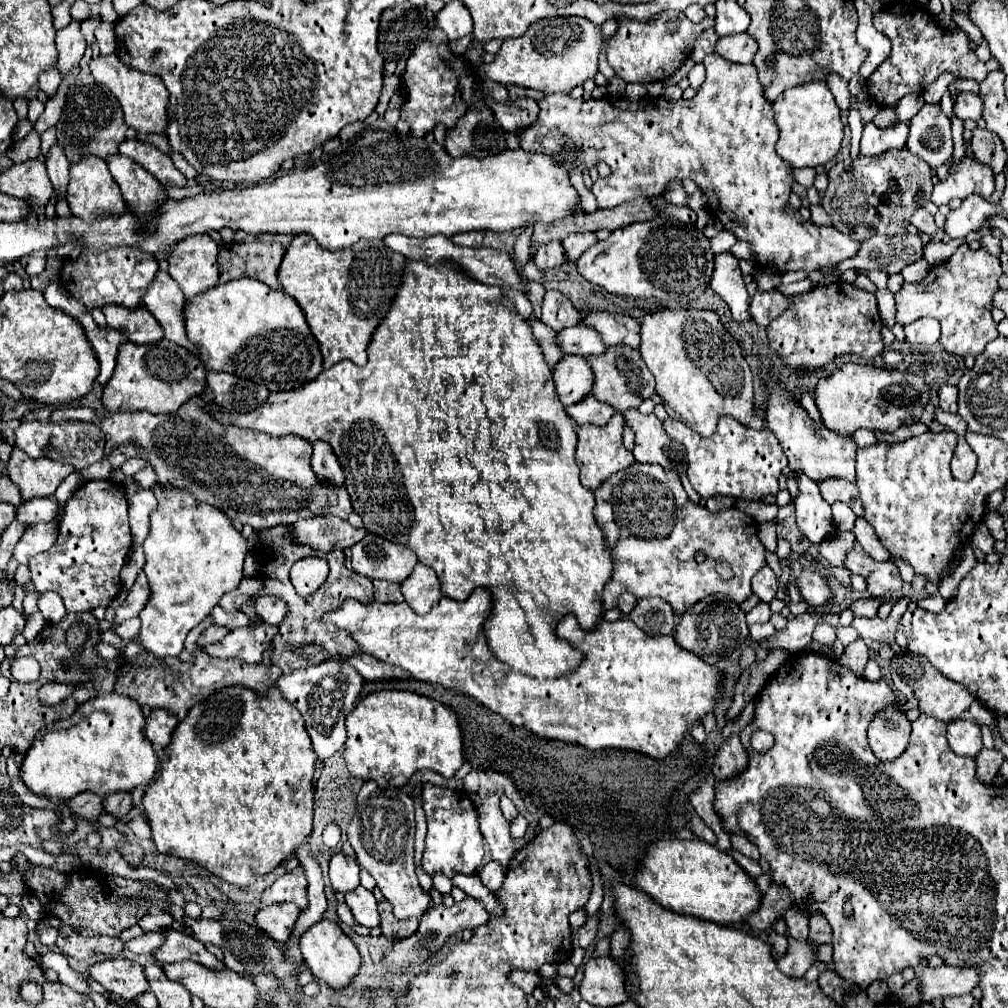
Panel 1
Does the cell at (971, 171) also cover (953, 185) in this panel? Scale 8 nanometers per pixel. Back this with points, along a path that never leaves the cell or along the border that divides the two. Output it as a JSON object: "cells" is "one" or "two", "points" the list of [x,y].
{"cells":"one","points":[[955,190]]}

